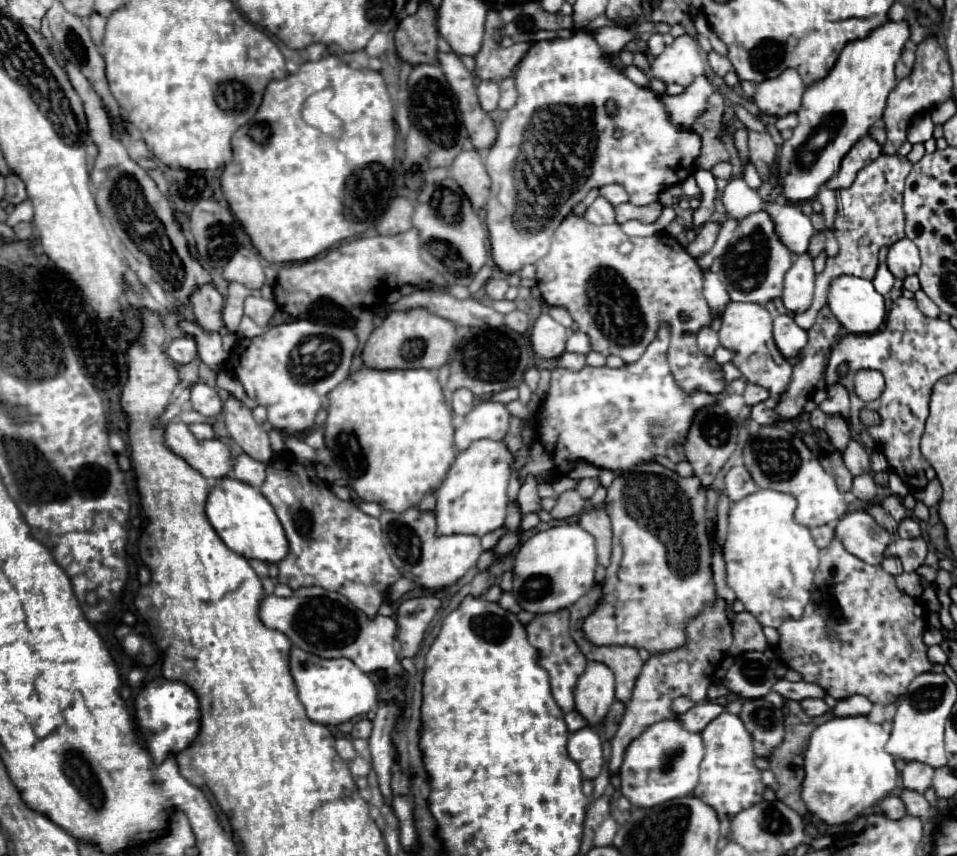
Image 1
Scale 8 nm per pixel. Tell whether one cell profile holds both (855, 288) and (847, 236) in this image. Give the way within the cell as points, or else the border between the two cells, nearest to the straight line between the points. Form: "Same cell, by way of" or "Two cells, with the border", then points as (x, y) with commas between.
Two cells, with the border (826, 305), (830, 283), (836, 277), (842, 275), (855, 275), (856, 277), (861, 277), (862, 279), (872, 280)

